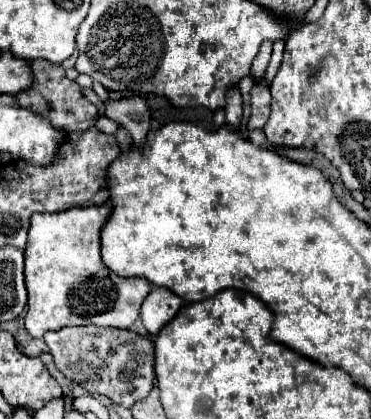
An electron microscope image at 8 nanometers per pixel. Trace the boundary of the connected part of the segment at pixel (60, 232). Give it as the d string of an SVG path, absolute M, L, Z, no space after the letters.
M112 205L72 207L60 213L34 213L30 219L28 243L26 243L26 289L28 289L28 313L24 317L26 329L32 337L44 337L48 331L58 331L70 325L102 325L130 329L140 315L140 305L150 293L152 283L148 279L120 277L112 273L100 257L100 231L112 213Z

